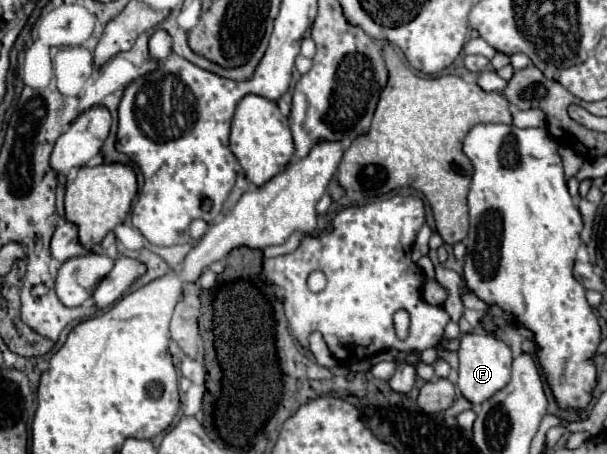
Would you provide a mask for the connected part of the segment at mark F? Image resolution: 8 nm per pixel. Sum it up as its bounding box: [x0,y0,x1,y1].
[457,333,511,405]

